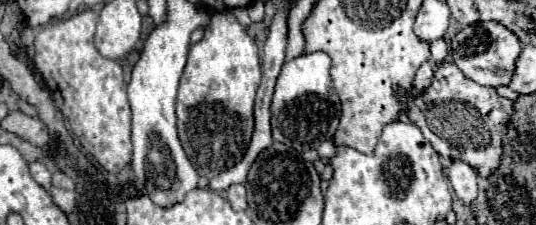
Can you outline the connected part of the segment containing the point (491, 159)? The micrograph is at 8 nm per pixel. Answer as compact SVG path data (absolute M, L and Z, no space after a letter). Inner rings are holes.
M444 61L434 71L434 81L422 95L402 93L402 99L408 105L406 115L410 117L412 123L416 123L420 127L420 131L424 133L424 137L430 141L430 145L434 147L434 151L438 155L452 159L452 161L460 159L462 163L468 163L472 169L476 169L476 173L480 177L490 177L492 171L498 169L500 155L502 155L502 137L504 137L504 131L508 129L508 119L512 117L512 101L510 99L500 97L496 93L496 89L492 89L492 87L482 87L482 85L474 83L454 63L448 63L448 61Z

